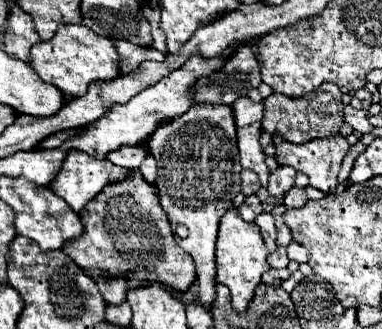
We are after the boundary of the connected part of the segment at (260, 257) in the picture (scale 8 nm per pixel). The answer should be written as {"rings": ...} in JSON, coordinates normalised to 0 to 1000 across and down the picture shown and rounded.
{"rings":[[[599,632],[573,675],[573,723],[568,723],[568,857],[599,869],[610,900],[610,936],[620,948],[641,948],[657,906],[668,900],[673,869],[683,863],[683,839],[704,821],[699,802],[699,754],[683,723],[678,687],[662,675],[641,675],[620,632]]]}

